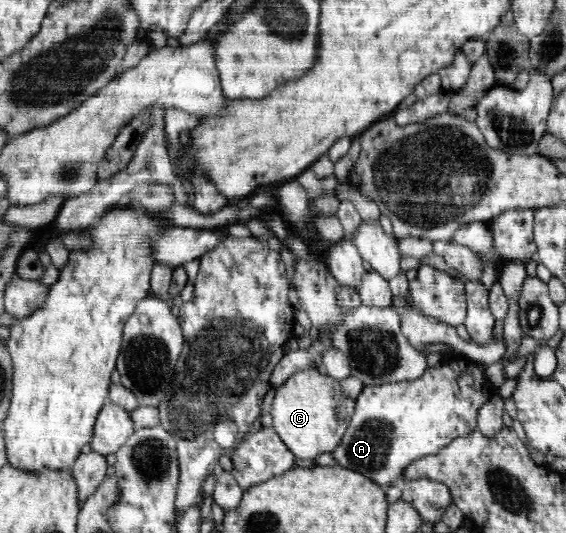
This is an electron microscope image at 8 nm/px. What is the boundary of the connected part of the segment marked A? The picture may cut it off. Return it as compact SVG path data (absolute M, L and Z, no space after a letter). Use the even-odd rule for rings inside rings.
M457 353L438 366L428 367L417 379L364 386L354 401L352 420L333 453L335 461L345 469L369 477L385 490L390 485L401 487L407 481L407 467L411 463L425 455L439 454L453 439L476 429L478 411L492 398L494 390L475 363L475 360Z

